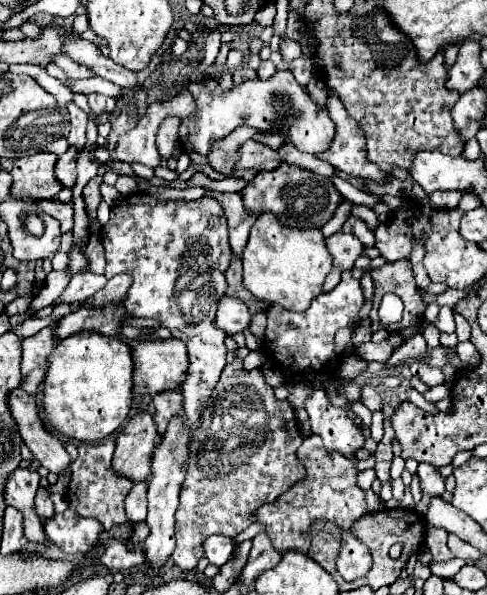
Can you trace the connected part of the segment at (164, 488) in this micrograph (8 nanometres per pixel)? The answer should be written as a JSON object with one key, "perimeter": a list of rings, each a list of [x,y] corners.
{"perimeter":[[[149,193],[123,197],[111,207],[111,219],[101,227],[101,237],[107,257],[105,277],[111,279],[121,271],[133,277],[133,285],[123,301],[127,313],[133,317],[155,319],[159,325],[167,327],[173,337],[181,339],[189,351],[189,369],[181,385],[183,413],[173,415],[151,459],[153,475],[149,479],[149,513],[145,519],[149,527],[145,539],[149,569],[145,571],[145,579],[153,579],[161,575],[161,569],[175,547],[175,511],[189,465],[193,429],[201,427],[201,413],[209,407],[211,393],[227,365],[227,349],[223,343],[225,333],[213,327],[213,315],[217,311],[217,301],[227,289],[223,271],[229,265],[231,247],[225,213],[211,197],[201,197],[197,201],[157,201]]]}

